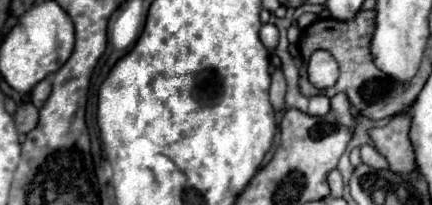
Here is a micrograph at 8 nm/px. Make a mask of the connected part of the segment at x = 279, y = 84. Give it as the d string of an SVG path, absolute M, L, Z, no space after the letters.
M275 68L273 76L271 76L271 104L275 110L281 110L283 108L283 96L285 96L285 78L281 74L281 68Z

